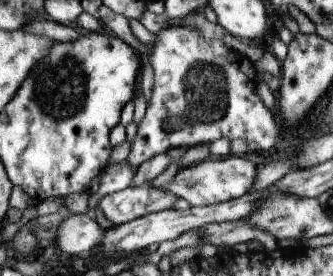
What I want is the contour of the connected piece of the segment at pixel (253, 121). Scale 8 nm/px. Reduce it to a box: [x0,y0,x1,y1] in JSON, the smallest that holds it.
[124,16,284,170]

